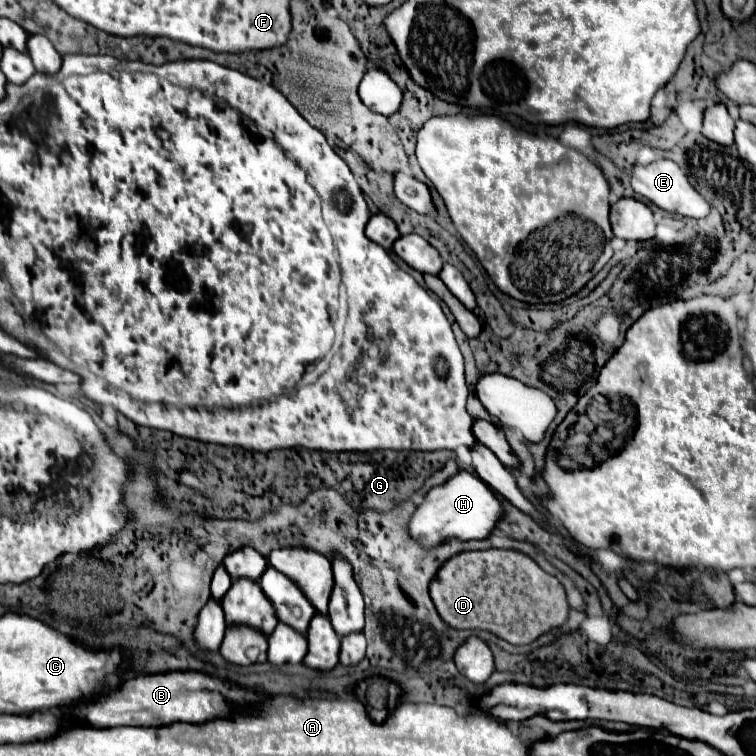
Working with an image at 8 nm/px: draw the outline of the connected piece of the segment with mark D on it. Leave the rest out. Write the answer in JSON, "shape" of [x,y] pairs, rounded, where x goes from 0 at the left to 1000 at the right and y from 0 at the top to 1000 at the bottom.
{"shape":[[[684,728],[610,730],[589,743],[567,775],[573,799],[597,831],[647,833],[676,852],[702,852],[729,831],[745,828],[753,799],[742,770]]]}

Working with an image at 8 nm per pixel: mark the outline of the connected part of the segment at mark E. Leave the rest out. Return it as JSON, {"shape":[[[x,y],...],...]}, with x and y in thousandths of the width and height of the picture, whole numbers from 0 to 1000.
{"shape":[[[866,212],[853,220],[837,220],[835,246],[845,259],[856,262],[874,278],[896,280],[909,288],[930,288],[938,283],[938,270],[922,257],[922,251],[917,249],[917,243],[909,235],[909,228],[901,225],[890,212]]]}

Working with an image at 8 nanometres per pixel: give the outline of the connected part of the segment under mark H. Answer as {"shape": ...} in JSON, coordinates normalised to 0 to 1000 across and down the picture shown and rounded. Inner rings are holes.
{"shape":[[[607,622],[589,640],[575,643],[565,651],[557,669],[552,669],[541,690],[541,704],[549,714],[554,714],[565,725],[583,720],[591,712],[639,714],[649,709],[649,704],[655,701],[657,690],[665,683],[668,683],[665,667],[663,661],[655,659],[655,653],[644,646],[644,640],[639,640],[639,635],[634,635],[626,624]]]}

